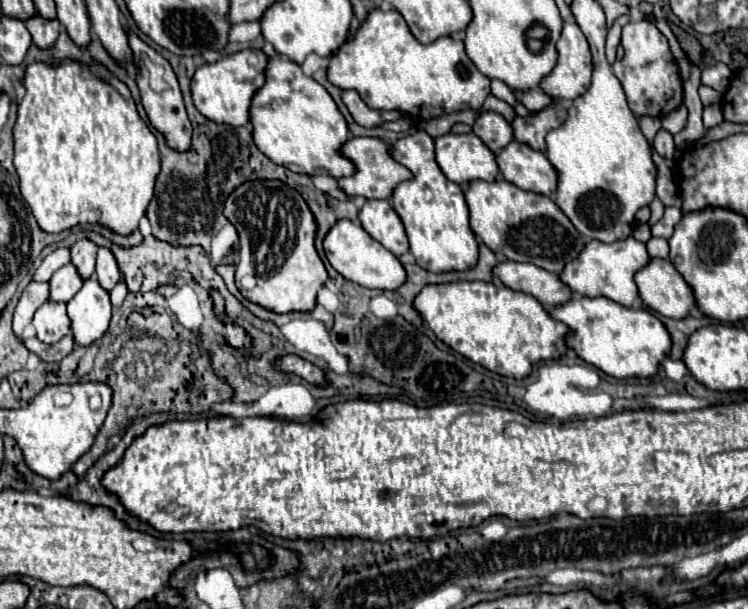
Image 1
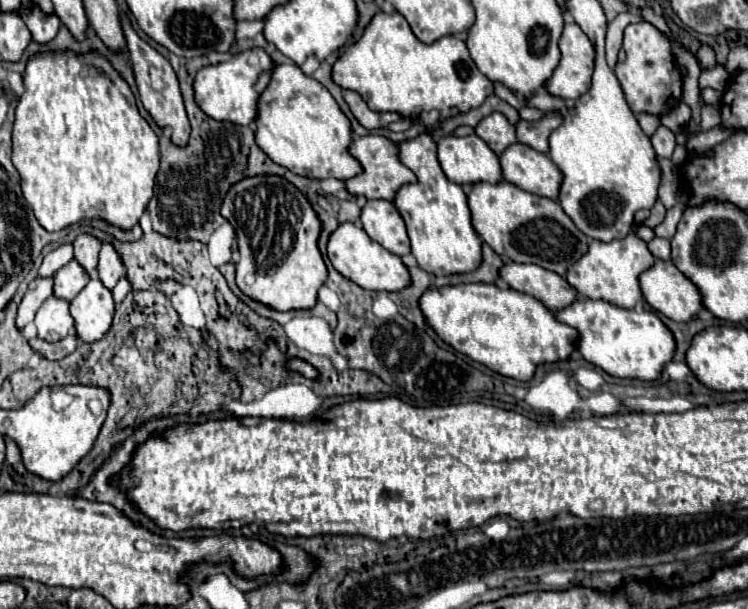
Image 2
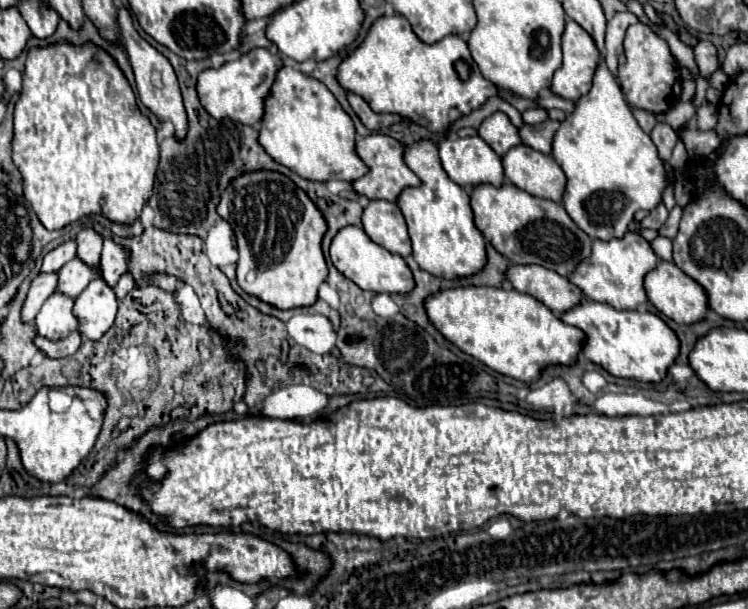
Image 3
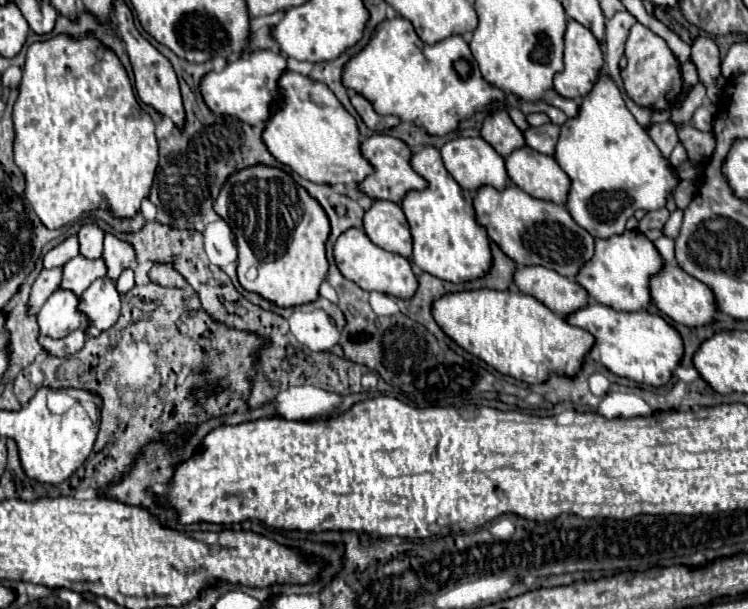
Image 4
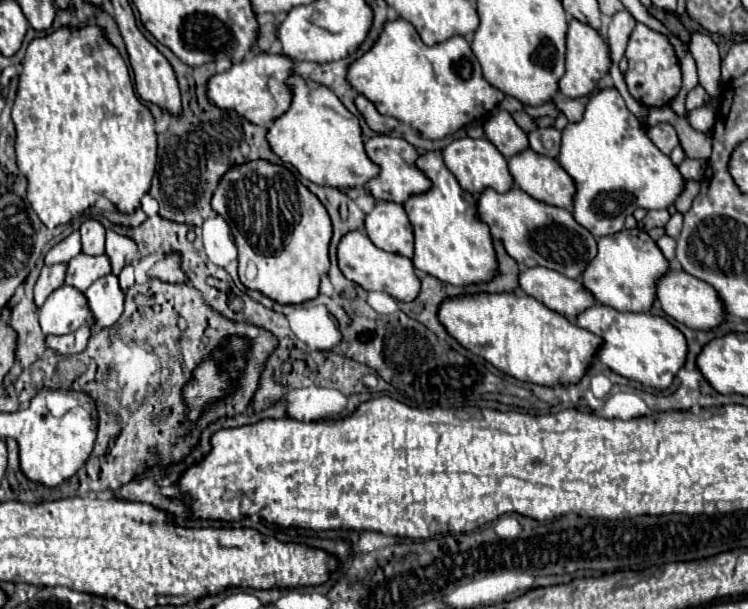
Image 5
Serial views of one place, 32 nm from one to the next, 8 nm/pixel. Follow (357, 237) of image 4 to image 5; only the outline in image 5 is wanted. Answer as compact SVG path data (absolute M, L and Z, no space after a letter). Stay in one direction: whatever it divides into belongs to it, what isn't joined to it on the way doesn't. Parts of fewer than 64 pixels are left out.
M352 230L348 234L344 234L338 242L336 248L336 256L338 256L338 266L342 270L342 274L356 282L358 286L362 286L364 290L380 290L380 292L388 292L390 296L394 296L396 300L402 302L410 302L418 296L420 292L420 278L414 274L414 264L410 258L404 258L400 254L392 254L386 250L380 250L378 246L372 244L372 240L368 238L366 232L360 230Z

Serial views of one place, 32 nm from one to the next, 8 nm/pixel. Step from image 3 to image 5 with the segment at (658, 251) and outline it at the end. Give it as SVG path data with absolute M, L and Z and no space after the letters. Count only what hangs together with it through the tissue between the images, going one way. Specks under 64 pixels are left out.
M662 236L662 238L658 238L658 240L656 240L656 244L658 244L658 248L662 250L664 258L670 262L670 266L672 266L672 268L680 268L678 260L676 260L676 256L674 256L676 240L674 240L674 238L670 238L670 236Z

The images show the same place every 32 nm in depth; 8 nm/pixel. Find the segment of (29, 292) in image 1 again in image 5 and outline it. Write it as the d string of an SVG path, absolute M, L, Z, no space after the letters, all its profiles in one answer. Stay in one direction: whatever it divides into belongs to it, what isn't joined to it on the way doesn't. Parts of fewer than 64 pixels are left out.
M56 264L52 268L48 268L48 266L42 268L40 278L38 278L36 286L34 286L34 304L36 304L36 308L40 308L44 304L44 300L56 288L62 286L62 282L64 282L64 268L66 268L66 264Z

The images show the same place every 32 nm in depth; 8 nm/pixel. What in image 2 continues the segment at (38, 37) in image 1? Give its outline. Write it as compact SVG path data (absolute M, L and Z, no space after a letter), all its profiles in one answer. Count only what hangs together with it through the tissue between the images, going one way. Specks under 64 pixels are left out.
M36 6L30 12L24 10L22 16L24 16L24 22L26 22L34 42L44 44L44 42L50 42L56 38L58 28L60 28L58 16L44 16L44 12L40 12Z

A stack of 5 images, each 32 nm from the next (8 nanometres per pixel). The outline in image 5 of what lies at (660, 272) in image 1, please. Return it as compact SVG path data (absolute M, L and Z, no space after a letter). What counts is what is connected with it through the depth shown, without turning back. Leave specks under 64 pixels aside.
M668 268L668 272L656 282L656 300L668 316L694 330L710 330L722 322L724 310L716 290L710 284L704 284L702 280L686 274L684 270Z

